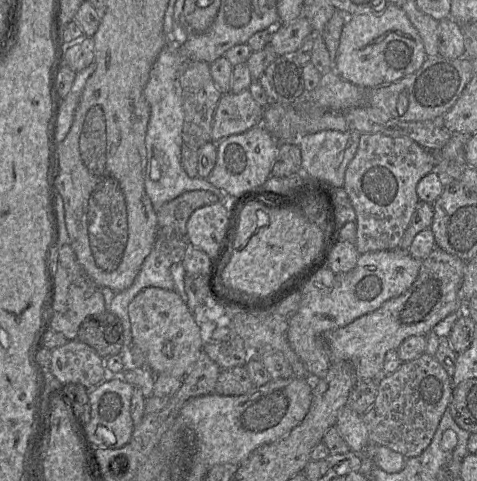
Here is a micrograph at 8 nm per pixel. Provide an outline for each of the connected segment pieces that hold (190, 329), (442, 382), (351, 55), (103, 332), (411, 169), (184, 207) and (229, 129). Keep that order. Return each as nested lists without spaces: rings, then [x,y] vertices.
[[[147,287],[130,302],[133,343],[145,354],[146,367],[154,374],[184,378],[203,351],[200,327],[184,298],[175,290]]]
[[[423,353],[403,362],[392,374],[377,380],[378,392],[372,407],[362,415],[369,444],[388,447],[406,458],[419,456],[432,442],[452,398],[452,378],[435,355]]]
[[[399,5],[348,16],[342,28],[333,70],[345,81],[363,88],[392,84],[416,72],[425,62],[422,39]]]
[[[106,310],[85,318],[77,339],[92,347],[101,358],[107,359],[122,351],[123,327],[119,318]]]
[[[380,133],[360,135],[356,154],[346,169],[343,186],[356,213],[355,246],[360,254],[398,248],[420,200],[417,184],[425,175],[436,171],[434,153],[407,137]]]
[[[192,190],[163,204],[156,212],[154,247],[158,247],[172,263],[182,263],[190,244],[186,229],[189,217],[196,209],[219,201],[220,198],[210,191]]]
[[[249,89],[237,94],[232,92],[222,94],[213,117],[212,141],[219,143],[228,136],[244,133],[257,125],[261,125],[263,116],[264,107],[255,101]]]

